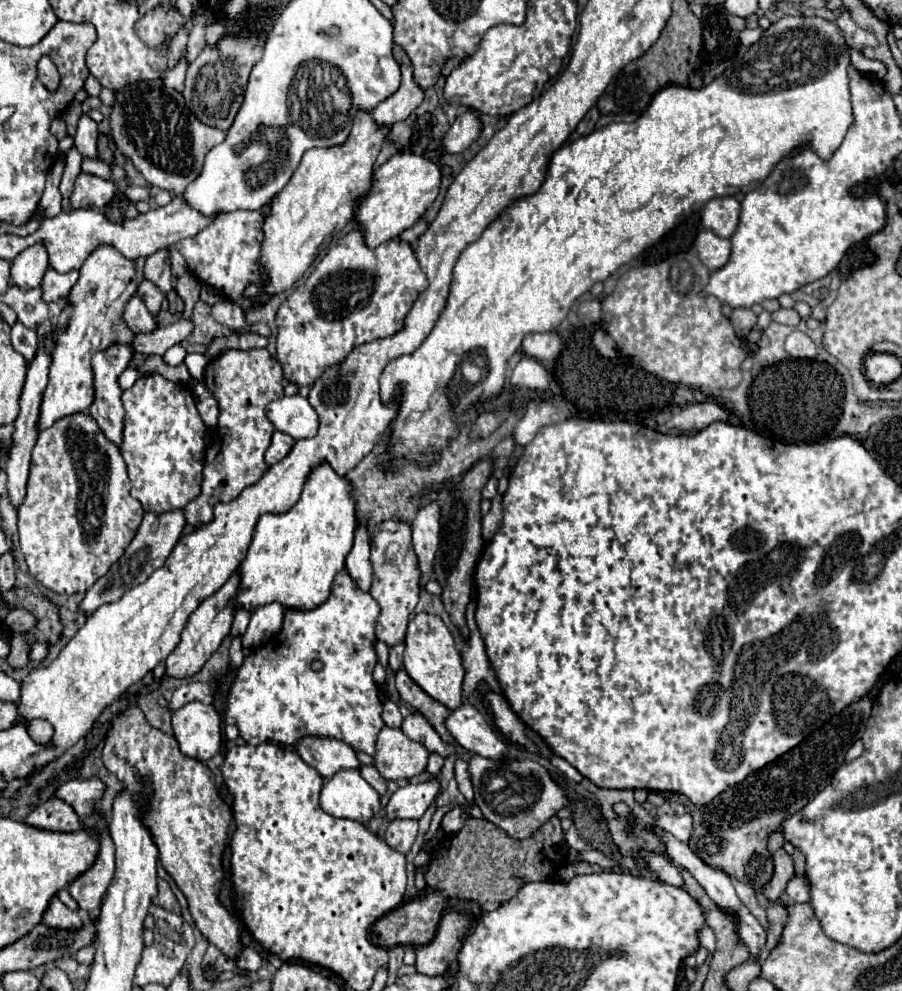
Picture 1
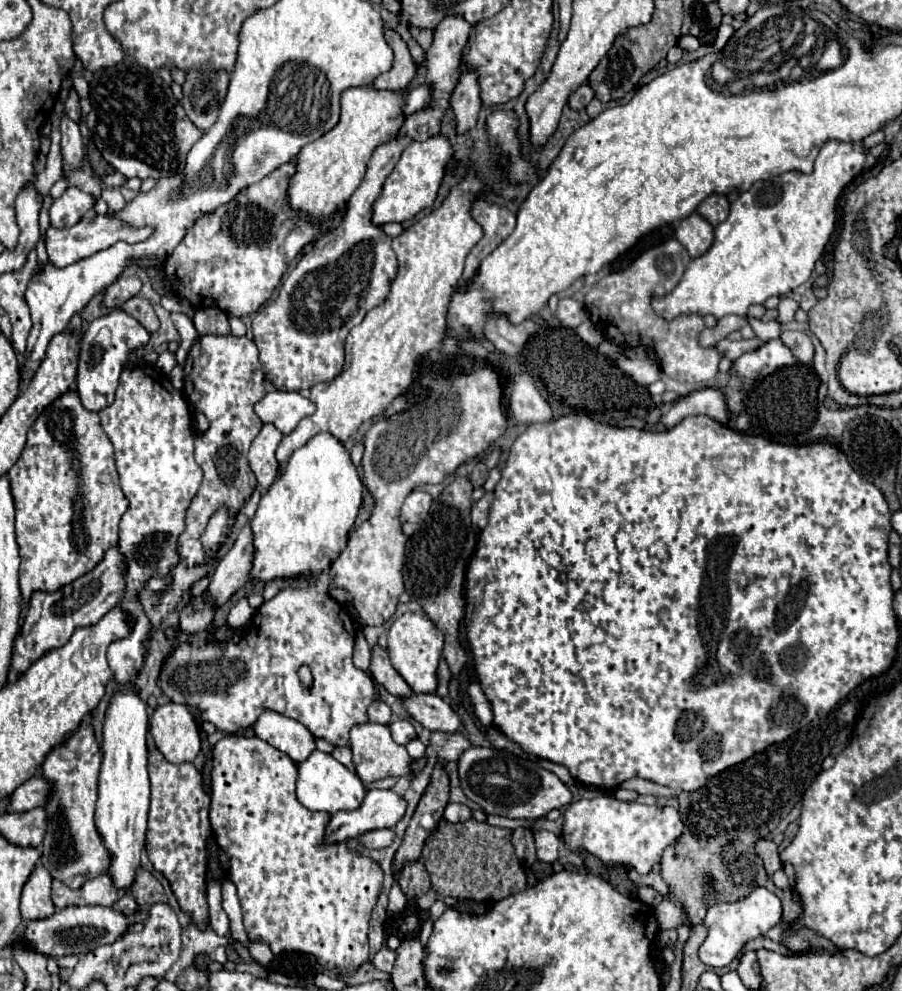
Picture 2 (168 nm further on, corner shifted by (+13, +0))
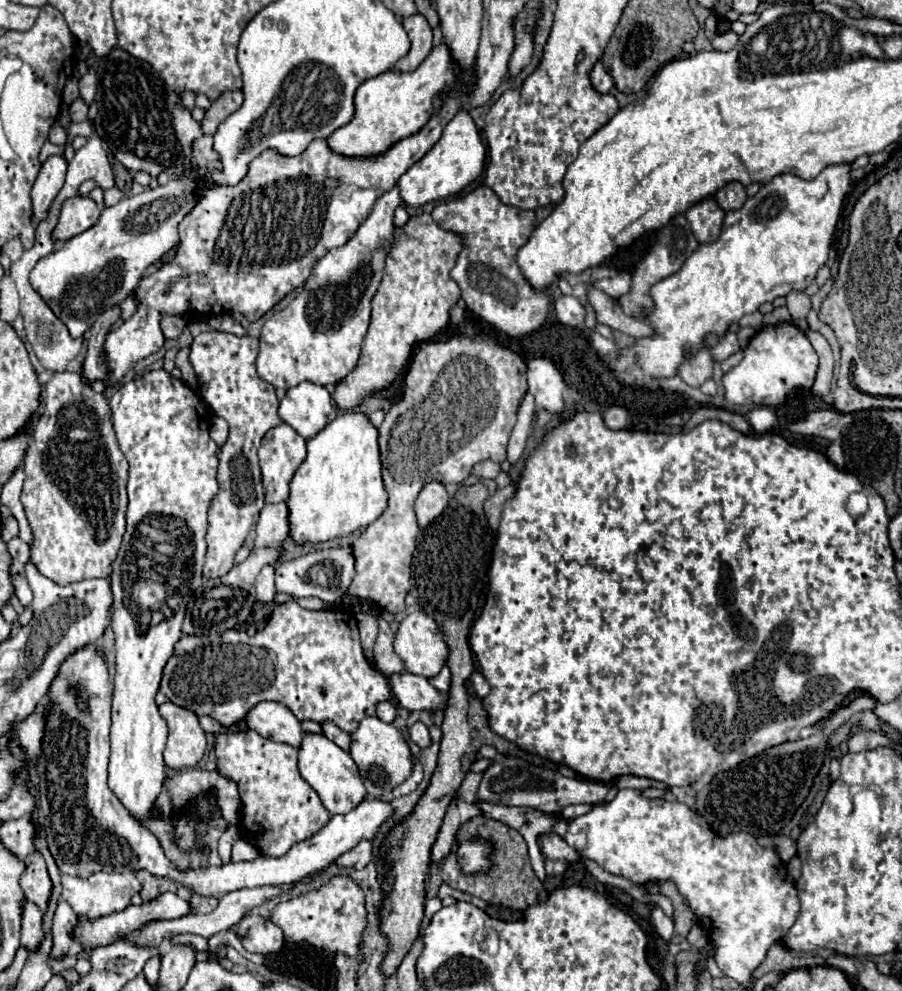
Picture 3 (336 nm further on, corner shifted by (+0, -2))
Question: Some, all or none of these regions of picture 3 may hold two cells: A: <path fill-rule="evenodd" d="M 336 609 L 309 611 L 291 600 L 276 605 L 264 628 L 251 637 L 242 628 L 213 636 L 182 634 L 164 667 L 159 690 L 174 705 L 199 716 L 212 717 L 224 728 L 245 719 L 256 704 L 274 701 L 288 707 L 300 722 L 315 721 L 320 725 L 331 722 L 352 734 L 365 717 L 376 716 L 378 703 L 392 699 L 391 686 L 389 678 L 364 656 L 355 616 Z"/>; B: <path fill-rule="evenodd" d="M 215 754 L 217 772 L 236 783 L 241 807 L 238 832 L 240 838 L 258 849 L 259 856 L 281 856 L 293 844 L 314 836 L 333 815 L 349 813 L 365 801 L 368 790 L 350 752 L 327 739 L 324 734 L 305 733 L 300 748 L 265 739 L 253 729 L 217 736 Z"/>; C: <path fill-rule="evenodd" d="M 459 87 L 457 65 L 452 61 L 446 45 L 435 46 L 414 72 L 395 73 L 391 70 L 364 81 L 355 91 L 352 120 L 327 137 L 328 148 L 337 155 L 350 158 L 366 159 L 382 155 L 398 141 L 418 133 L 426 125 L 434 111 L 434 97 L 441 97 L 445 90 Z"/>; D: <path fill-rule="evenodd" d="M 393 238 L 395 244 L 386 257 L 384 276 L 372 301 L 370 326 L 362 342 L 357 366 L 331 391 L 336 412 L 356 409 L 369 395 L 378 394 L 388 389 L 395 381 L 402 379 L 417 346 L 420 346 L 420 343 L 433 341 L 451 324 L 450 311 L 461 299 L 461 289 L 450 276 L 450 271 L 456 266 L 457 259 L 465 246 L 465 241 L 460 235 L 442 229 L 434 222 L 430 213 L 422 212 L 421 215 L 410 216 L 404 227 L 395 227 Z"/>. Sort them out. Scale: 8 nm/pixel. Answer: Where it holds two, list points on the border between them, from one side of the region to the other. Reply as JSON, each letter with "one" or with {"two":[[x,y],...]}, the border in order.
{"A":"one","B":{"two":[[297,749],[299,774],[317,794],[321,804],[332,815]]},"C":"one","D":"one"}

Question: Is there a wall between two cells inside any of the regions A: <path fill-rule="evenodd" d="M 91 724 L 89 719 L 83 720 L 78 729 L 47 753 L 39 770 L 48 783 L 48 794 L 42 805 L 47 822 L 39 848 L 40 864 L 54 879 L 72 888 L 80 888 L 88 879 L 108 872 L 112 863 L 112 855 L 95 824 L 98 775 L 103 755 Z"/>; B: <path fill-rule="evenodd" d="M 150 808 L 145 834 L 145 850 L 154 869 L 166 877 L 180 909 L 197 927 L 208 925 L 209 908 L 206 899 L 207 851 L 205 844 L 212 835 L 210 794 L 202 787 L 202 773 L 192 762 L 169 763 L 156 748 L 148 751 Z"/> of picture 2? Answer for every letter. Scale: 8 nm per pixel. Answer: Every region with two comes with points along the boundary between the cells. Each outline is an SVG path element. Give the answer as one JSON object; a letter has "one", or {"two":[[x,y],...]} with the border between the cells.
{"A":"one","B":"one"}

